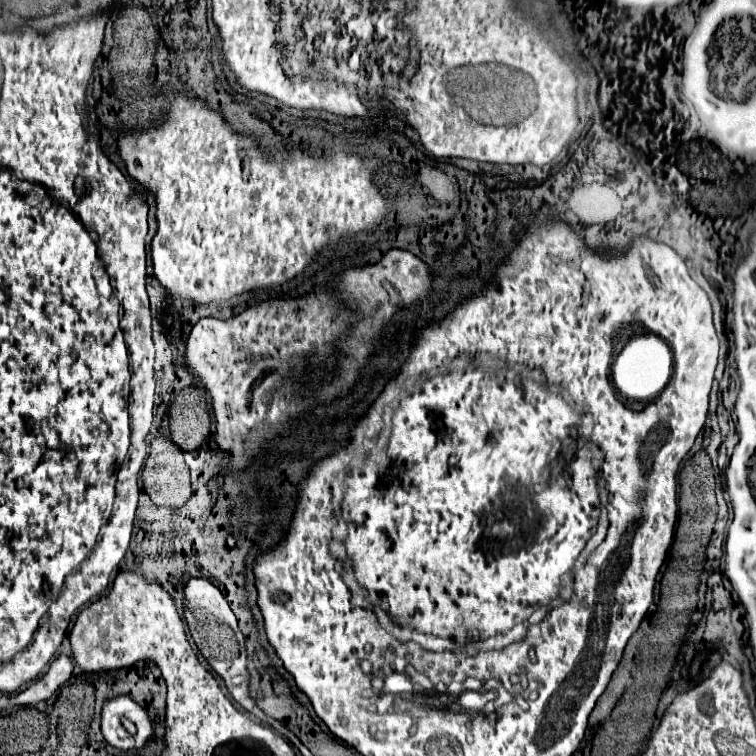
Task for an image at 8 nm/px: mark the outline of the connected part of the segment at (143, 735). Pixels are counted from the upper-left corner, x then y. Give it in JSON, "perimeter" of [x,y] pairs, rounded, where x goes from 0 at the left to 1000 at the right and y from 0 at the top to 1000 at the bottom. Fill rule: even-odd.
{"perimeter":[[[157,921],[139,929],[134,942],[134,968],[139,981],[155,992],[184,992],[202,976],[202,958],[179,926]]]}

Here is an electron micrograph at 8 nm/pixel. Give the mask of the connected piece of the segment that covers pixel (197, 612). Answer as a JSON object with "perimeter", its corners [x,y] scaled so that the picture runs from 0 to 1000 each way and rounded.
{"perimeter":[[[253,765],[247,770],[247,775],[245,775],[245,820],[255,839],[261,857],[276,876],[279,886],[287,889],[300,902],[300,907],[308,907],[308,905],[303,905],[308,899],[321,899],[321,910],[329,910],[327,907],[329,897],[303,897],[303,894],[329,894],[327,860],[324,860],[324,844],[313,828],[313,817],[311,817],[308,807],[303,804],[298,788],[292,786],[292,780],[284,772],[279,772],[271,765]]]}

